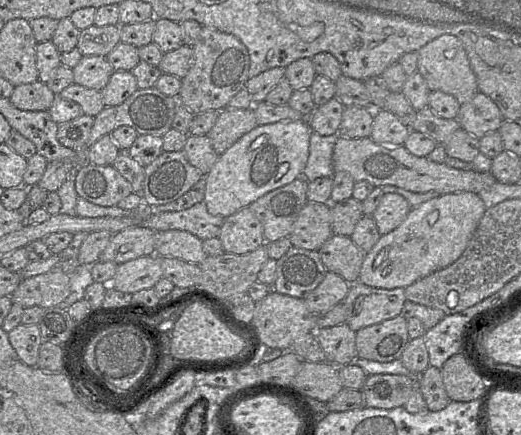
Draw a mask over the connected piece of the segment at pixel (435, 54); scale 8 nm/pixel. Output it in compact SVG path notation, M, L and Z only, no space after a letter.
M443 35L426 44L418 52L418 72L430 91L454 96L460 105L470 101L479 91L476 76L461 41L453 35Z

